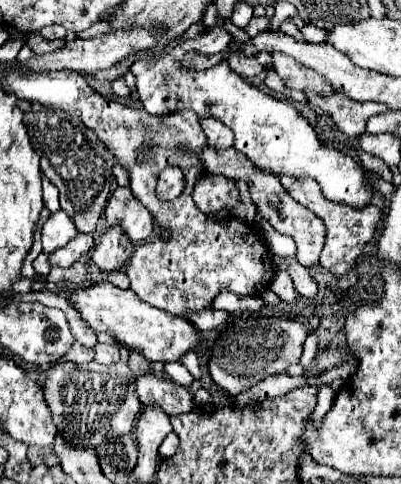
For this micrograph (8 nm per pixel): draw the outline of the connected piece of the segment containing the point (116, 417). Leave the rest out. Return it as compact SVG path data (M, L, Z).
M121 351L121 361L109 367L103 367L101 371L85 369L85 365L77 365L71 361L59 361L51 369L47 369L47 391L45 399L53 401L53 423L71 443L71 447L99 447L103 439L109 439L111 435L125 435L131 431L139 411L141 403L135 395L135 377L133 371L127 367L129 353Z

